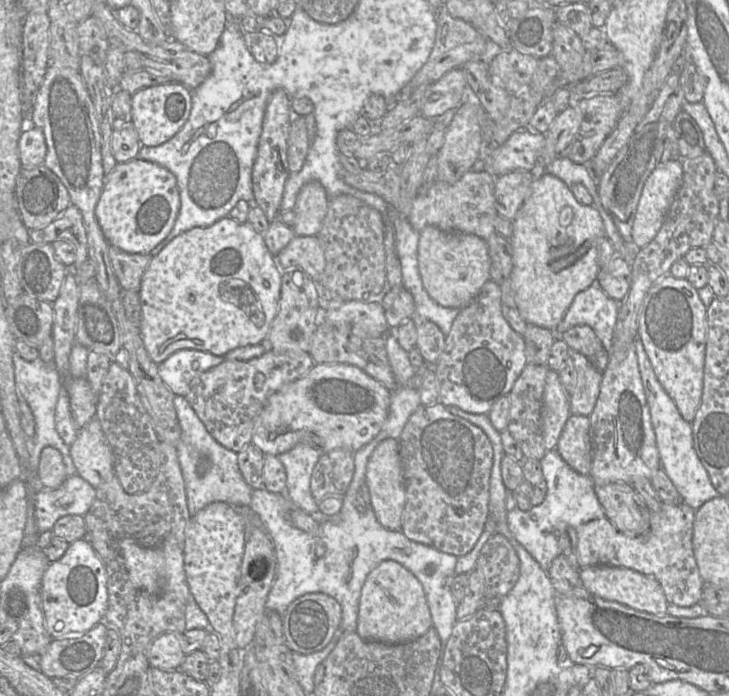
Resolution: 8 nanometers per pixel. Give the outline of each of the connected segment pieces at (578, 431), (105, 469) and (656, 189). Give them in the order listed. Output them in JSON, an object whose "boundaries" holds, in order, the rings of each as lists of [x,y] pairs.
{"boundaries":[[[[571,414],[555,449],[573,470],[590,475],[592,458],[589,417]]],[[[97,416],[78,432],[70,446],[70,456],[76,468],[76,474],[95,489],[116,475],[113,453]]],[[[669,159],[658,163],[651,172],[642,189],[632,226],[632,244],[635,247],[643,248],[655,238],[681,185],[682,177],[681,160]]]]}

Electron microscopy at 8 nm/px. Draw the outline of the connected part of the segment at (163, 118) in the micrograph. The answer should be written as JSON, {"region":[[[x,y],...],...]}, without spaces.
{"region":[[[177,82],[150,86],[135,92],[131,97],[131,124],[141,145],[155,147],[170,140],[186,123],[191,107],[191,90]]]}

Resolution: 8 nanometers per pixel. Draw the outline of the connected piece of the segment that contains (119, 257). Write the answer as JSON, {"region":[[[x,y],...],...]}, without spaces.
{"region":[[[109,245],[109,257],[121,289],[139,292],[142,276],[152,256],[127,253]]]}

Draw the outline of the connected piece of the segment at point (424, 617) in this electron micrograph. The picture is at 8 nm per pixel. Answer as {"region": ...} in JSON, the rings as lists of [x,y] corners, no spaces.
{"region":[[[384,560],[367,575],[361,590],[356,628],[361,639],[401,644],[421,637],[432,625],[423,586],[403,565]]]}

